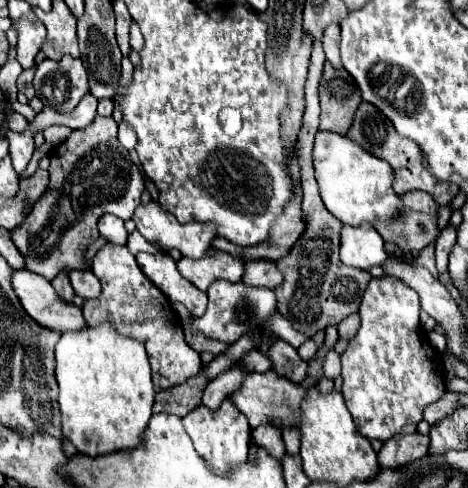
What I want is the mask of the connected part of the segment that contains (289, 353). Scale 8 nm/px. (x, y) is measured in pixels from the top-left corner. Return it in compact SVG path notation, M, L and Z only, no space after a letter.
M276 340L270 350L268 350L268 358L272 362L272 370L278 376L284 376L292 382L302 382L306 378L306 370L308 370L308 362L304 362L296 348L292 348L290 344L286 344L284 340Z

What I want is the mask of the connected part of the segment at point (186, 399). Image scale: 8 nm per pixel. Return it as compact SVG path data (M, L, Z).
M202 370L198 376L186 380L184 384L178 384L164 392L158 392L152 412L154 414L166 412L166 414L176 414L176 416L186 416L200 404L206 384L208 384L208 380Z

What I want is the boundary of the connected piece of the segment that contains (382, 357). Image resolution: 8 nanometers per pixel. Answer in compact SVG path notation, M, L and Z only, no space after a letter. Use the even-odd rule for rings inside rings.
M392 276L372 278L360 304L360 318L362 326L342 354L342 396L354 418L354 424L368 440L376 438L382 442L400 432L416 432L424 406L440 400L440 396L446 392L442 354L430 346L420 328L420 296L416 296L416 292L412 292L412 288L408 288L402 280Z

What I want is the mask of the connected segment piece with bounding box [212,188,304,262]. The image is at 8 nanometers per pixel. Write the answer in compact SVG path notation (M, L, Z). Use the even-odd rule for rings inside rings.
M296 188L294 200L284 208L284 214L276 220L276 224L272 226L272 232L264 244L258 244L252 248L240 248L236 244L230 244L224 238L216 237L212 240L212 246L218 250L224 250L224 252L228 252L234 258L240 258L244 262L264 260L264 258L280 260L282 256L286 256L290 252L292 244L304 232L304 216L300 210L300 200L302 200L302 190Z

